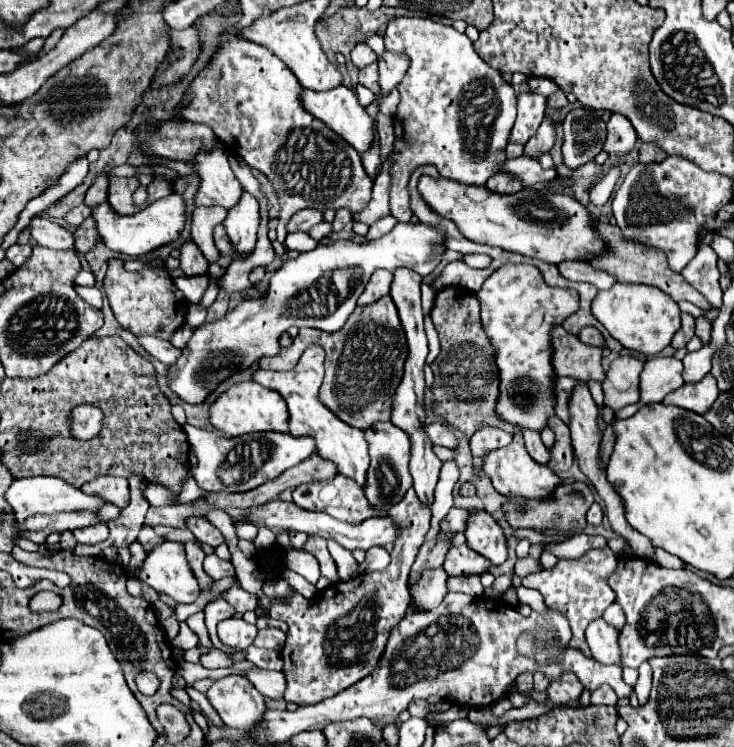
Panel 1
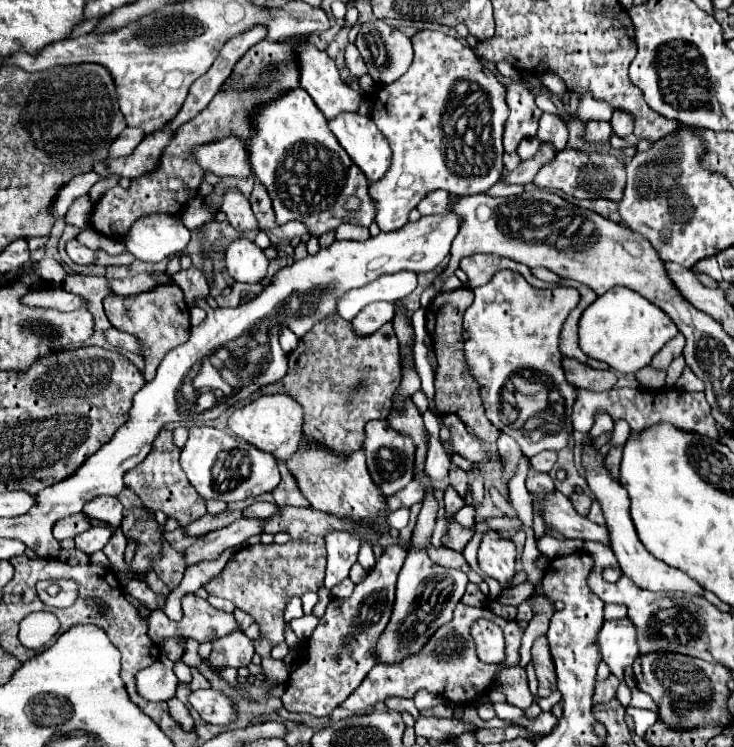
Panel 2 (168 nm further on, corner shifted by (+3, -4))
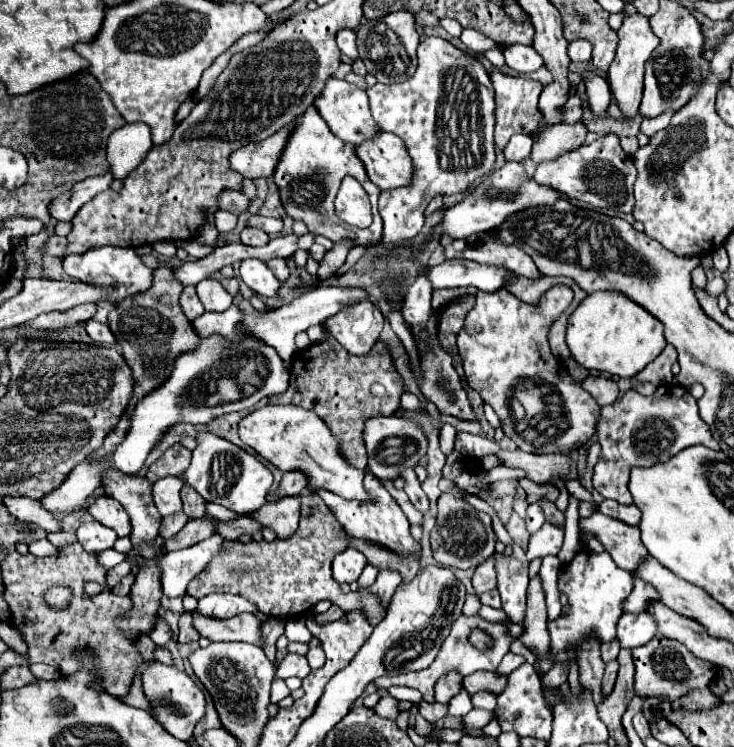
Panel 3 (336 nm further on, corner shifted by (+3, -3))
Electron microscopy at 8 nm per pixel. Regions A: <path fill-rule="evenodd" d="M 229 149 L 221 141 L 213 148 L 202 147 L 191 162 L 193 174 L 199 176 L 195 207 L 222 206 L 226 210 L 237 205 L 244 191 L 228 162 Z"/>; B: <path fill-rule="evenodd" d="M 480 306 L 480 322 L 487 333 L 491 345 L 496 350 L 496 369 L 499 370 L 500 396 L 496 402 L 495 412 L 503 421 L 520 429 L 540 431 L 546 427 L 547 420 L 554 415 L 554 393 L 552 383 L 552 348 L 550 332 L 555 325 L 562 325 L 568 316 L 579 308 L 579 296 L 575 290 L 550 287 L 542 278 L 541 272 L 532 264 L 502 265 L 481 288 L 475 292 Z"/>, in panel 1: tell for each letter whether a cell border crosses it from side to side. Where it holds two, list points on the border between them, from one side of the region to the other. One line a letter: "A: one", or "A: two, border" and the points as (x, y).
A: one
B: one

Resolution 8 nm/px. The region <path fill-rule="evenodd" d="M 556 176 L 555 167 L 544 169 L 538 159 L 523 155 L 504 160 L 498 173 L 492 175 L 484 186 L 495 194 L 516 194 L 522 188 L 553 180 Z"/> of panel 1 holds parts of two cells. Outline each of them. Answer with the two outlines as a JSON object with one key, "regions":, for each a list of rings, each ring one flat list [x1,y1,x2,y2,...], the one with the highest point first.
{"regions":[[[525,155,504,160,498,173,515,175,522,188,535,186,535,184,539,184,543,180,553,180,557,176,555,167,544,169,538,159]],[[497,173,491,176,485,182,486,188,495,191,495,194,516,194,522,189,520,181,515,175,506,173]]]}

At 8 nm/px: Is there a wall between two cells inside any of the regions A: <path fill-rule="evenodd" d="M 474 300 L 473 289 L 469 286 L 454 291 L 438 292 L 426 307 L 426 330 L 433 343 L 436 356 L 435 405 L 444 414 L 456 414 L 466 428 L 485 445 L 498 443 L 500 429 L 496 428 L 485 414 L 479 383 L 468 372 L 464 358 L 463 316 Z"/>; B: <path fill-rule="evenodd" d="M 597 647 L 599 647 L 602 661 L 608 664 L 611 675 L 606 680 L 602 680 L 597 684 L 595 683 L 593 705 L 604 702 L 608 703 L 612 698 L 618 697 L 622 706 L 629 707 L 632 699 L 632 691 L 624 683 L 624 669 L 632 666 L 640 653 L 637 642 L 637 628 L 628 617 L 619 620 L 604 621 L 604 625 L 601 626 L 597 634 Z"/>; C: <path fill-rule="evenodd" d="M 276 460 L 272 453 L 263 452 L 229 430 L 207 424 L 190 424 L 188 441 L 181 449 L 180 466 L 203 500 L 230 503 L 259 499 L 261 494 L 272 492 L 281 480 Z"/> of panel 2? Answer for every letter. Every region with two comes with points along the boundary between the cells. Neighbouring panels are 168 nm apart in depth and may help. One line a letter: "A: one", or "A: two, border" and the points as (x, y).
A: one
B: two, border (611, 675), (619, 682), (616, 696)
C: one

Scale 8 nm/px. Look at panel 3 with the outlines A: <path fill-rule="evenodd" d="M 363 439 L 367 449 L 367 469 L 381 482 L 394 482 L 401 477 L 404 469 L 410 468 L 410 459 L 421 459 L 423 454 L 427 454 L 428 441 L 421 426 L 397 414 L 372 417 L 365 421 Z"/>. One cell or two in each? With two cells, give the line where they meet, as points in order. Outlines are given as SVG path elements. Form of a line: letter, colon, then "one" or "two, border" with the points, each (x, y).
A: one

